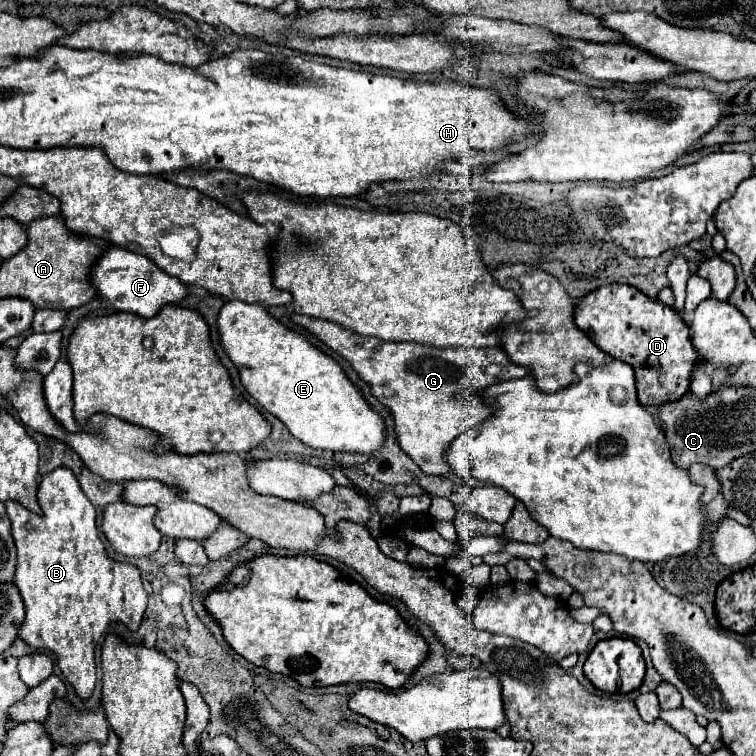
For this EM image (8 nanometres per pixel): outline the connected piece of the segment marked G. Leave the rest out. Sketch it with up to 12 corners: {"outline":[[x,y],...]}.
{"outline":[[289,319],[345,357],[399,447],[445,475],[491,409],[455,399],[529,375],[499,347],[427,347]]}

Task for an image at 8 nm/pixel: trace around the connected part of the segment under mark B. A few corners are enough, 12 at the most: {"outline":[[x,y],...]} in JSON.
{"outline":[[59,467],[41,515],[7,501],[19,639],[85,701],[109,625],[137,631],[139,569],[105,553]]}

